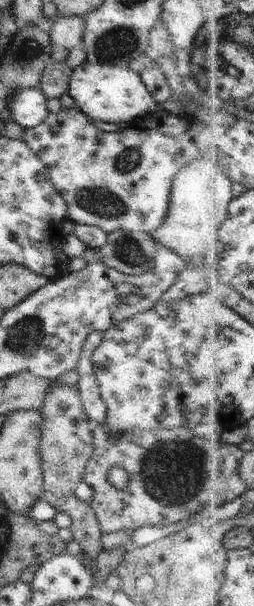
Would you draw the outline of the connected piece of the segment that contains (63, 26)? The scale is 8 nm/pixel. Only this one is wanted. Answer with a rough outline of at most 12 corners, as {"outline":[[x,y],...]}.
{"outline":[[54,19],[49,32],[54,51],[83,45],[85,20]]}

